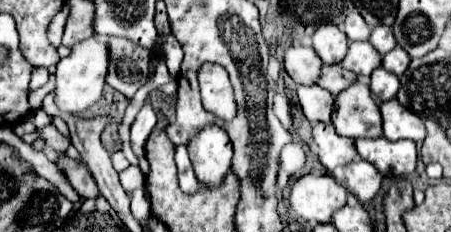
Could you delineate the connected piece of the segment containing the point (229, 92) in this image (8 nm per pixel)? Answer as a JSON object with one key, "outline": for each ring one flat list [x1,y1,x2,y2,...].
{"outline":[[203,63,199,67,199,85,201,85,201,99,203,107,215,113,221,119,235,117,235,99,233,89,227,77,227,71,215,63]]}

